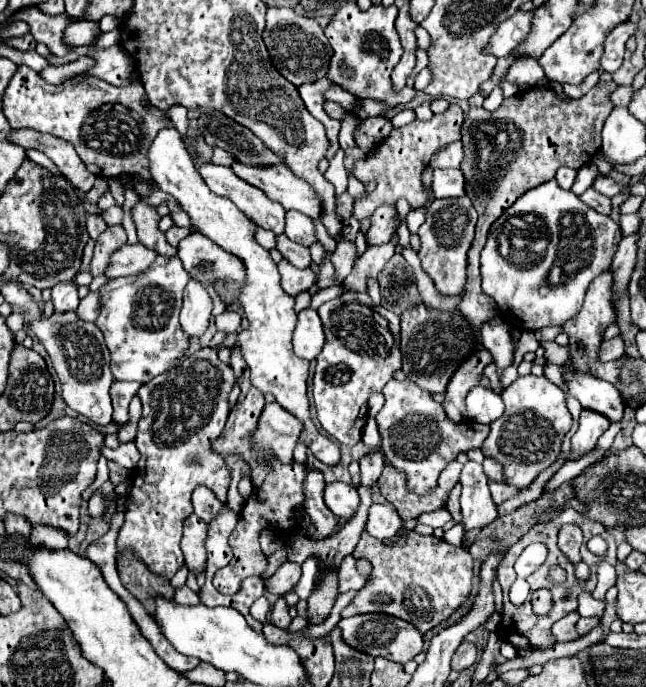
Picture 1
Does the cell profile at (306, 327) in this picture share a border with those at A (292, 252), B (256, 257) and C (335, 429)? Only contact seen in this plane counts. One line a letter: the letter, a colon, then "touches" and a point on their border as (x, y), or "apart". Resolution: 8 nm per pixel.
A: apart
B: touches (292, 342)
C: touches (323, 332)

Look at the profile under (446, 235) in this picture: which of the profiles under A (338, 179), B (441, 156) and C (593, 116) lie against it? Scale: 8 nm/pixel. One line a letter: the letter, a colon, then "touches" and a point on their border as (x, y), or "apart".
A: apart
B: apart
C: touches (471, 239)

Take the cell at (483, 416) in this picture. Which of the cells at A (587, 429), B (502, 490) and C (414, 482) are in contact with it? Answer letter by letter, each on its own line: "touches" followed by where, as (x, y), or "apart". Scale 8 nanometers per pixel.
A: apart
B: apart
C: touches (477, 421)

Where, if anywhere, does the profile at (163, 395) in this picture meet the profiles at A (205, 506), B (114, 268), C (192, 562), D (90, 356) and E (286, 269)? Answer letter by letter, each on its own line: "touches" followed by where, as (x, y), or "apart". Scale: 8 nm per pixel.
A: touches (211, 494)
B: apart
C: touches (181, 537)
D: apart
E: apart

